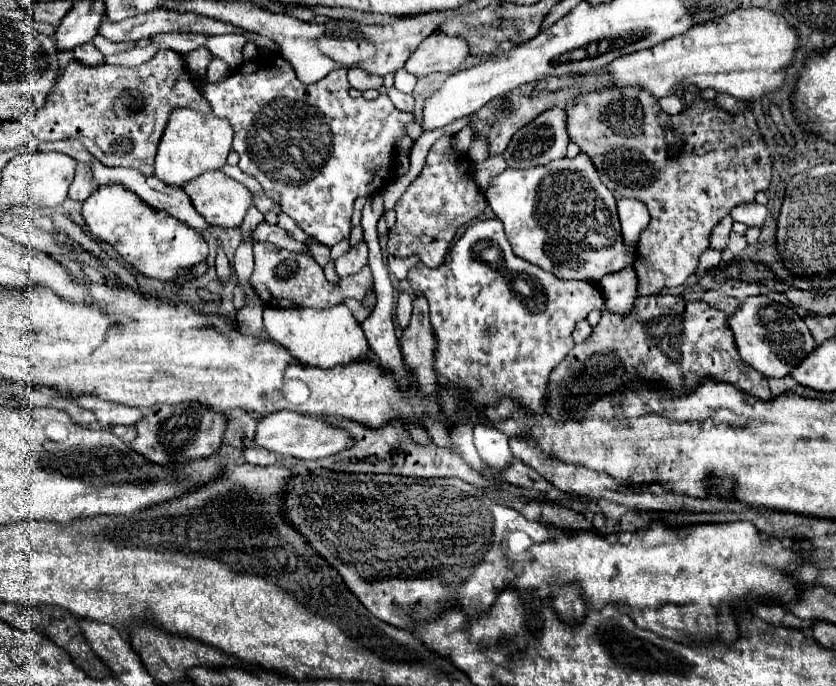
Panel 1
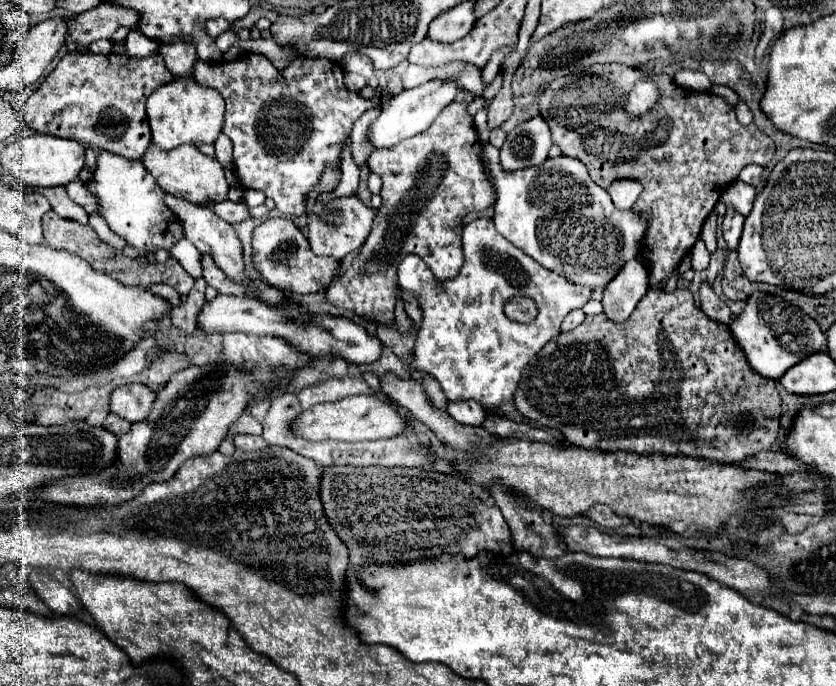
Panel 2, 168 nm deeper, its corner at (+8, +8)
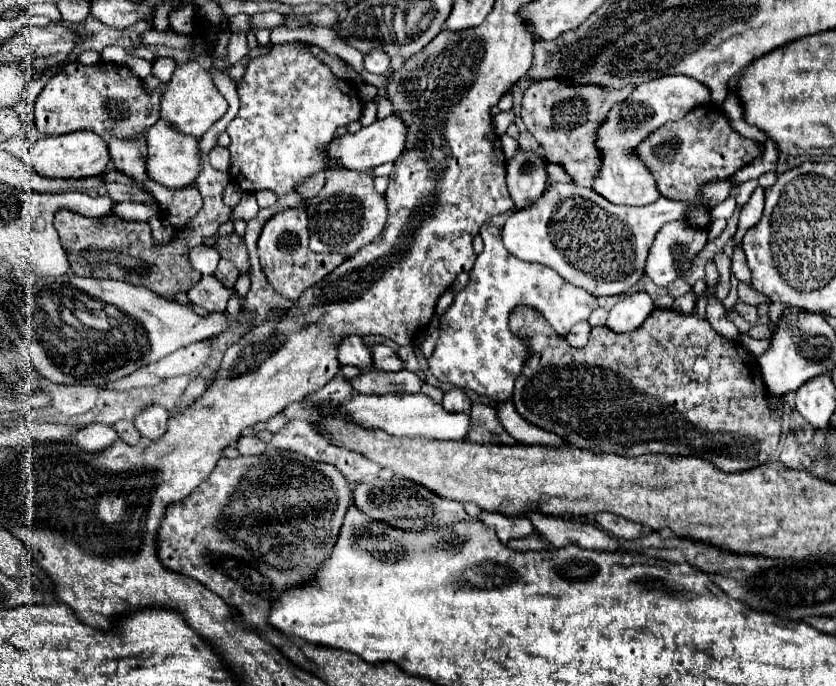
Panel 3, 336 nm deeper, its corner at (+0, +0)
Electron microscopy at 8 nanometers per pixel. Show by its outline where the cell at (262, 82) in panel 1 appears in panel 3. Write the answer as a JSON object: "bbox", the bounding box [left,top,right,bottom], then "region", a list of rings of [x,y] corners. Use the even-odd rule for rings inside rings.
{"bbox":[227,42,363,198],"region":[[[301,42],[275,44],[269,54],[251,58],[245,76],[237,82],[237,96],[241,102],[239,114],[227,126],[227,134],[231,138],[229,176],[233,176],[243,192],[271,190],[279,198],[297,192],[299,182],[325,170],[325,148],[329,146],[329,140],[333,140],[341,126],[359,120],[363,112],[357,88],[347,84],[343,78],[337,78],[331,68],[311,56]]]}

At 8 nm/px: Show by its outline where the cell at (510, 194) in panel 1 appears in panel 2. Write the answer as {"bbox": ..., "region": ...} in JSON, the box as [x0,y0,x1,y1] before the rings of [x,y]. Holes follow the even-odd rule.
{"bbox":[483,144,649,288],"region":[[[483,144],[483,160],[489,172],[489,178],[495,186],[495,228],[509,242],[513,242],[527,256],[543,264],[547,270],[553,270],[575,284],[583,284],[589,288],[605,288],[613,276],[621,270],[625,262],[637,256],[641,250],[645,232],[649,228],[649,216],[639,214],[635,210],[617,210],[607,190],[599,188],[589,180],[585,166],[579,160],[557,156],[547,158],[541,166],[533,166],[521,172],[503,172],[499,166],[499,150],[491,144]]]}

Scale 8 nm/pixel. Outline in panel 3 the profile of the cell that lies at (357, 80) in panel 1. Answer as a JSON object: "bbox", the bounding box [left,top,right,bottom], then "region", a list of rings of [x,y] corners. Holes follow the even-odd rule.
{"bbox":[365,50,389,74],"region":[[[371,50],[365,54],[365,68],[371,74],[385,74],[389,72],[389,56],[383,50]]]}

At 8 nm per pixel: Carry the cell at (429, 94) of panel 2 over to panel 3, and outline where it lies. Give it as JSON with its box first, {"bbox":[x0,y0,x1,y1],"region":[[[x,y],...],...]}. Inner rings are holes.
{"bbox":[325,114,407,172],"region":[[[391,114],[385,120],[377,120],[371,126],[361,128],[357,134],[345,134],[343,138],[331,140],[329,148],[325,150],[329,154],[327,156],[327,160],[329,160],[327,166],[337,162],[337,164],[343,164],[349,170],[371,172],[373,168],[377,168],[381,164],[397,160],[397,156],[401,156],[401,152],[405,152],[405,148],[407,148],[405,140],[407,140],[405,120],[401,120],[401,116],[397,116],[397,114]]]}

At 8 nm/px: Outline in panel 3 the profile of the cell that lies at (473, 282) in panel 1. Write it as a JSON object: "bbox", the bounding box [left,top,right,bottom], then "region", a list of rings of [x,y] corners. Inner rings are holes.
{"bbox":[427,226,597,404],"region":[[[483,226],[479,234],[485,248],[475,260],[467,286],[455,294],[449,310],[441,314],[439,342],[427,362],[431,374],[439,382],[461,390],[473,390],[491,402],[503,404],[513,398],[515,380],[529,358],[525,340],[513,336],[509,330],[509,312],[519,304],[533,306],[545,316],[555,332],[565,338],[573,324],[589,318],[597,308],[597,298],[587,290],[569,284],[551,268],[529,264],[513,256],[503,246],[501,230],[497,226]]]}

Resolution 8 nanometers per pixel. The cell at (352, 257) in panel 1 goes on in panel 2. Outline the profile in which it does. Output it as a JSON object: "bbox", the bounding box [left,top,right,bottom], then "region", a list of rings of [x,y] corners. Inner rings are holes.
{"bbox":[307,196,375,260],"region":[[[343,196],[343,198],[333,198],[329,202],[315,200],[311,202],[311,210],[307,212],[307,240],[311,244],[311,250],[317,256],[333,256],[341,260],[349,252],[361,248],[365,242],[371,224],[375,218],[375,210],[365,206],[359,196]]]}

